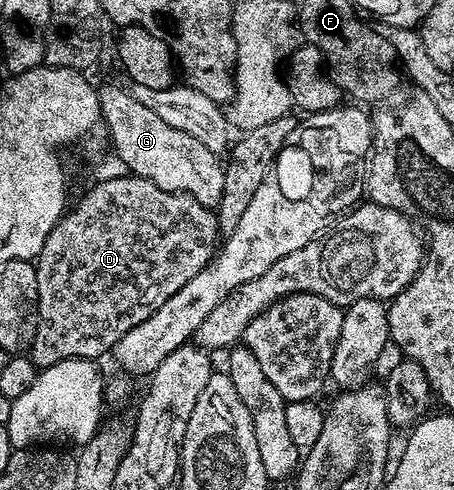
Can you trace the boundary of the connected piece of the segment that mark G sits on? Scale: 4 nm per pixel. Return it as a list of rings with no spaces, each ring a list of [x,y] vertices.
[[[117,86],[110,90],[102,89],[99,101],[103,126],[109,129],[109,134],[113,137],[113,150],[129,172],[137,176],[147,172],[148,177],[154,180],[161,179],[176,184],[206,208],[216,208],[221,203],[225,167],[218,155],[212,154],[199,140],[190,136],[188,130],[164,122],[154,110],[136,102],[129,95],[128,89],[121,87],[120,90]]]

